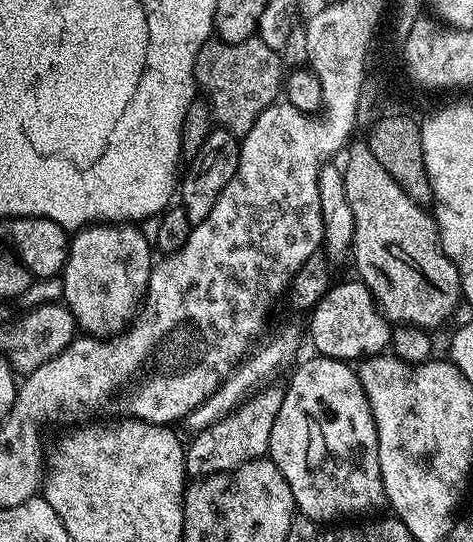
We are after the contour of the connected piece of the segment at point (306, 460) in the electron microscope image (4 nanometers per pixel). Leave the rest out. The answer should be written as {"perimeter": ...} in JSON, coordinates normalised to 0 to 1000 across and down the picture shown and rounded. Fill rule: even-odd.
{"perimeter":[[[677,653],[664,661],[645,664],[603,707],[594,755],[586,755],[586,777],[577,777],[577,799],[569,806],[569,843],[586,865],[594,865],[624,919],[630,948],[651,950],[668,961],[725,961],[732,950],[759,950],[765,943],[812,934],[801,808],[753,679],[723,662],[698,662]]]}

